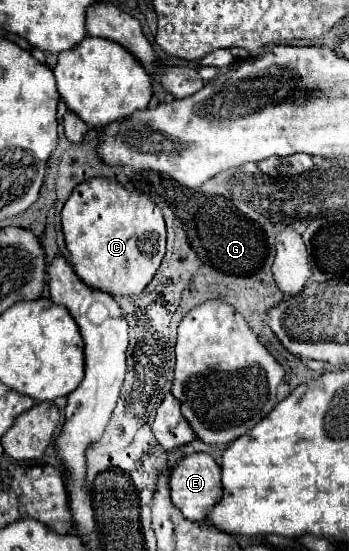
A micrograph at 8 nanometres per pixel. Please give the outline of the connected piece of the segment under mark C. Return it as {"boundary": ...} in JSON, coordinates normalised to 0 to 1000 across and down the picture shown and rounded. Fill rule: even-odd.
{"boundary":[[[269,321],[229,332],[178,379],[178,412],[223,503],[315,535],[395,535],[470,466],[476,408],[464,379],[424,354],[367,347],[327,325]]]}

